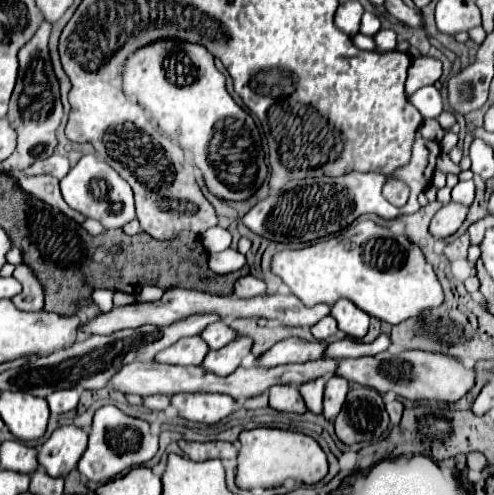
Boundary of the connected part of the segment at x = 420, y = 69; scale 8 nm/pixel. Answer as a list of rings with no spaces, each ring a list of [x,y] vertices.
[[[421,56],[411,62],[409,66],[409,76],[405,82],[405,92],[411,94],[418,88],[435,83],[442,75],[442,63],[435,58]]]

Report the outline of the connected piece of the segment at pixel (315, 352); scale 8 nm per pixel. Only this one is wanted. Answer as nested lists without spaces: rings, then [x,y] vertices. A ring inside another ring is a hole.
[[[287,338],[277,342],[271,350],[267,350],[259,358],[259,366],[271,368],[279,364],[295,364],[295,362],[311,362],[325,358],[325,346],[327,342],[307,342],[301,338]]]

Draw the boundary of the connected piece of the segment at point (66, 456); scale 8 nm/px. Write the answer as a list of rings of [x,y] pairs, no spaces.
[[[61,426],[39,446],[37,460],[49,476],[67,476],[77,466],[85,448],[87,432],[77,426]]]

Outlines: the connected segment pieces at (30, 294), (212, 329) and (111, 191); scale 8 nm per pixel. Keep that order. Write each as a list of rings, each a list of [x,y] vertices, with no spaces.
[[[17,264],[13,278],[23,284],[23,292],[13,298],[13,304],[25,312],[41,312],[43,310],[43,288],[33,272],[25,264]]]
[[[213,322],[213,324],[209,324],[199,336],[207,342],[207,346],[209,346],[211,350],[219,350],[219,348],[223,348],[225,344],[229,344],[231,340],[235,340],[237,334],[235,334],[225,322]]]
[[[95,154],[83,156],[69,170],[69,174],[61,180],[61,194],[71,208],[85,214],[87,218],[99,220],[107,230],[123,228],[127,222],[135,218],[135,200],[131,186],[107,162],[99,160]]]

